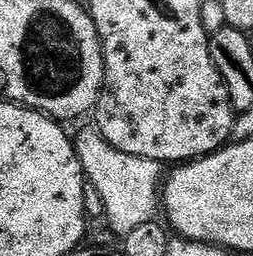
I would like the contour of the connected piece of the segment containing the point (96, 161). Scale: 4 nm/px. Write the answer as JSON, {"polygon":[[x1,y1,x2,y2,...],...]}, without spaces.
{"polygon":[[88,125,79,136,76,134,73,142,83,174,94,194,96,191,101,199,107,223,117,237,127,235,130,230,156,218,155,211,158,212,161,203,165,175,162,164,121,153,113,145,109,145,109,141,105,141,103,134,94,125]]}

